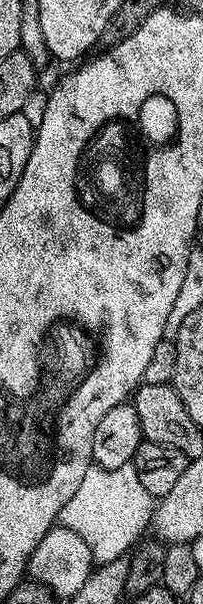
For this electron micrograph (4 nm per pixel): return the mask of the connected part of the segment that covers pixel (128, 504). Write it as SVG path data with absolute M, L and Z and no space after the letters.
M130 463L116 468L93 466L85 470L81 486L77 486L73 498L65 502L58 523L85 538L85 546L89 546L92 561L101 565L124 559L136 547L144 535L142 532L146 528L148 531L152 520L153 498L149 490L141 486L141 478L137 478L134 463Z

